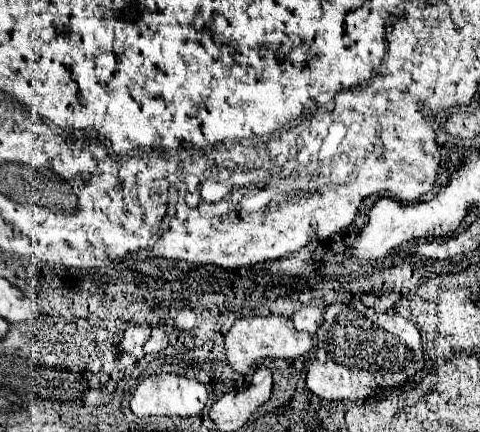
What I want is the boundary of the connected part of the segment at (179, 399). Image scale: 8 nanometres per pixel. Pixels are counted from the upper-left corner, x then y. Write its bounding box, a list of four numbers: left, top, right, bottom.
[130,374,208,416]

